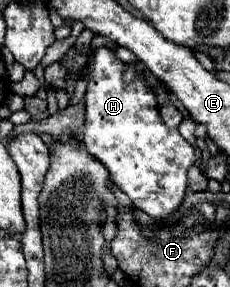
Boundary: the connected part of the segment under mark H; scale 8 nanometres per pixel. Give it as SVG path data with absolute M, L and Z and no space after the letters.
M95 48L91 52L87 62L89 80L87 80L87 92L85 92L85 126L83 126L85 148L91 156L95 156L95 160L107 166L107 172L111 174L113 184L131 198L135 208L147 212L153 218L165 218L173 210L177 210L179 204L183 202L185 188L189 184L187 170L195 164L193 146L179 134L177 128L165 126L165 122L159 116L157 98L151 92L151 88L145 84L139 72L129 84L123 82L125 68L127 66L109 48Z

